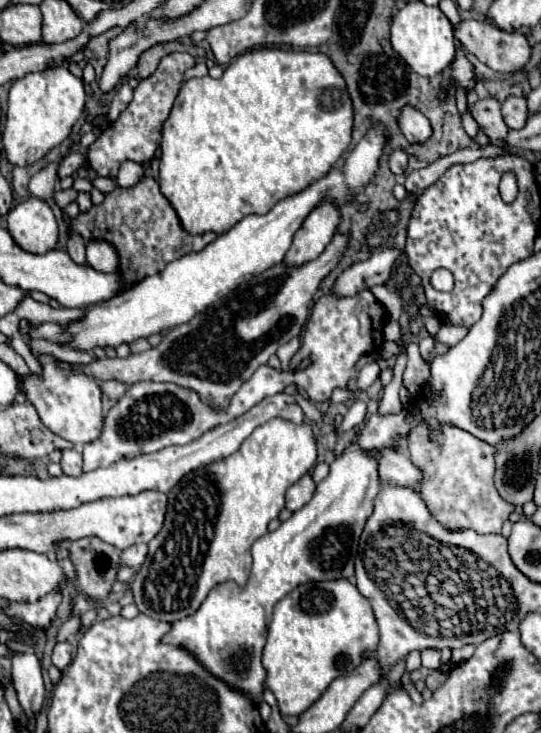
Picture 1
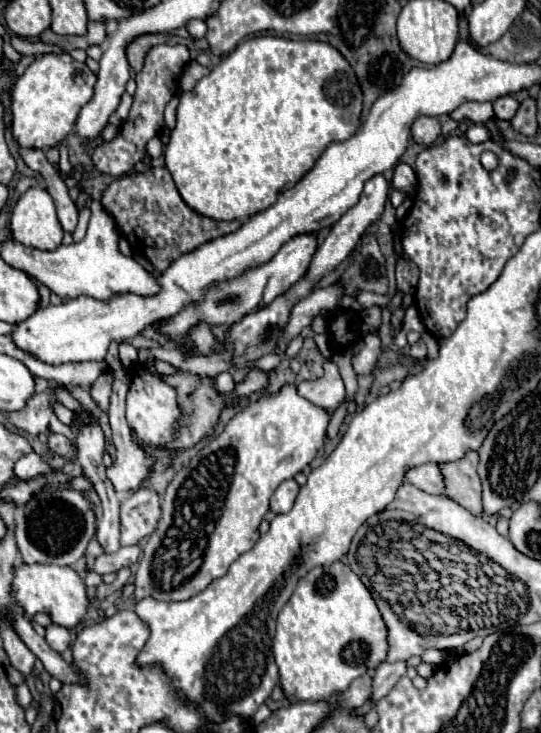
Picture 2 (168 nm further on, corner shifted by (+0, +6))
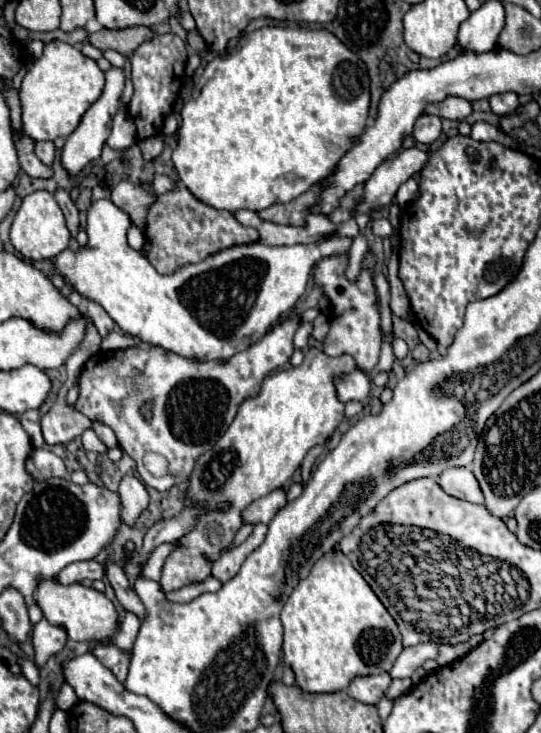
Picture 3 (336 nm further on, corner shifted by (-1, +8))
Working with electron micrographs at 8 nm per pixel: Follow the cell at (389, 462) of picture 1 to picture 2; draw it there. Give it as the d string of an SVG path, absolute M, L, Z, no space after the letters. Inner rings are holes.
M433 462L423 466L413 466L411 470L405 472L405 480L429 494L443 496L443 476L439 472L439 466Z

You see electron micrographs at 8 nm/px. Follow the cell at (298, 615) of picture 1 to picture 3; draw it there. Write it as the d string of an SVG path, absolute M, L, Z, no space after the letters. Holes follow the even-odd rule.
M340 550L324 554L282 608L284 660L306 692L346 690L354 676L388 672L404 650L398 624Z

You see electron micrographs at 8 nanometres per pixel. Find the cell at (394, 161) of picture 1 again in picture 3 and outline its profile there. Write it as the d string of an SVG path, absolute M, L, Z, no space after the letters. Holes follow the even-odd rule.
M410 178L410 180L406 180L406 182L398 188L396 200L398 200L400 206L406 206L408 202L412 202L412 200L416 200L416 198L418 198L418 182L416 182L414 178Z

